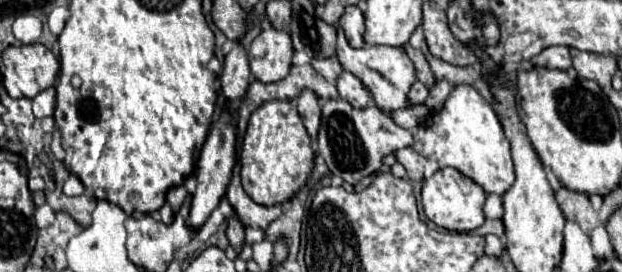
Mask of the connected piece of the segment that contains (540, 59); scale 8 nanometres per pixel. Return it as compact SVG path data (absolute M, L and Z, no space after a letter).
M550 46L536 56L536 66L544 66L548 70L568 70L572 66L572 58L566 46Z

